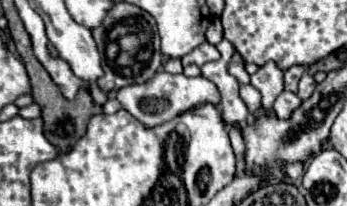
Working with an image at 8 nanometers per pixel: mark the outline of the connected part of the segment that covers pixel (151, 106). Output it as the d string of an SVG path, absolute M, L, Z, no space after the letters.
M166 71L156 73L150 81L140 83L140 85L128 85L122 87L118 91L118 101L122 103L122 107L132 113L138 121L142 121L146 127L154 127L160 123L166 123L170 119L174 119L176 115L194 109L202 103L220 103L220 93L216 89L216 85L212 81L208 81L206 77L186 77L186 75L172 75Z

